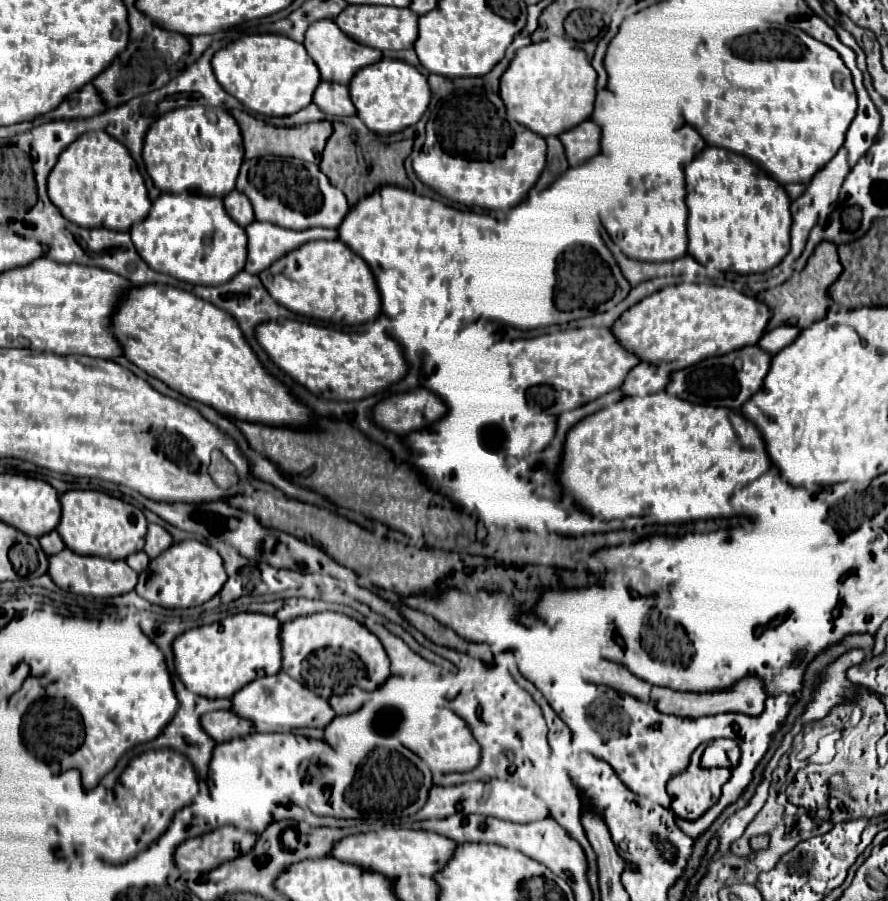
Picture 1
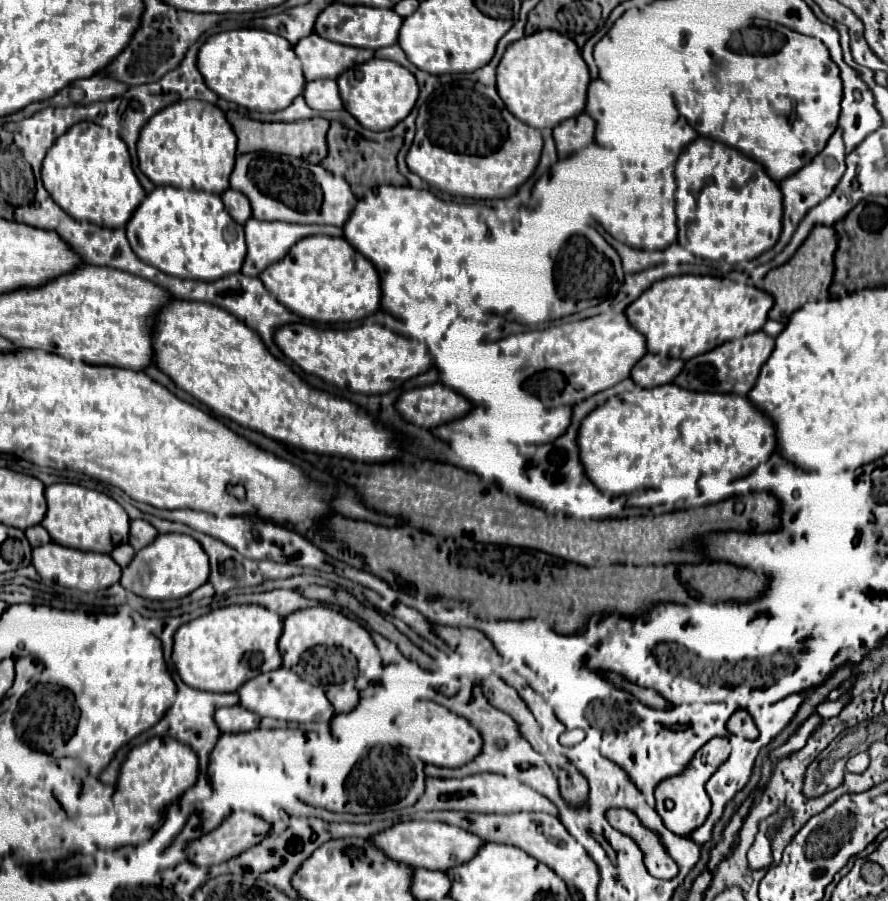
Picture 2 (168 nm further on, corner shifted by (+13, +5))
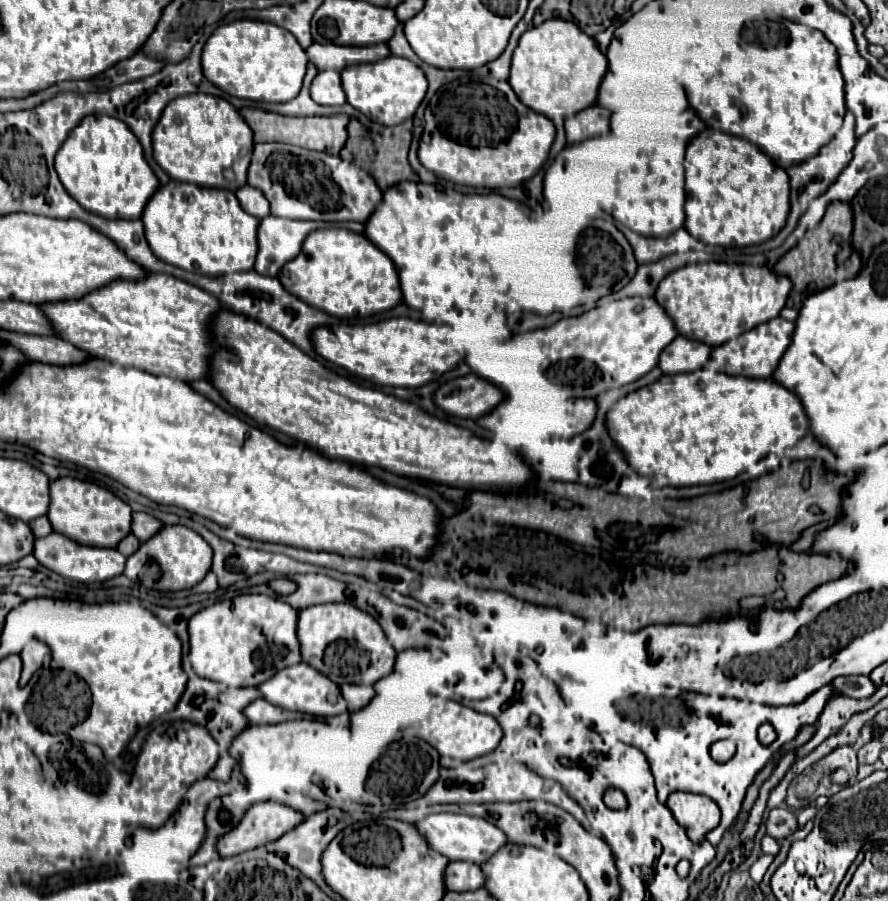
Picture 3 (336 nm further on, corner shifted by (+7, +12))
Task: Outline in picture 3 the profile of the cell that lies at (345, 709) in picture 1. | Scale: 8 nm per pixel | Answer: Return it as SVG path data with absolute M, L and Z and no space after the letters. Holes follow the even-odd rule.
M343 685L341 693L343 693L351 713L357 709L363 709L375 695L373 687L367 687L367 685Z

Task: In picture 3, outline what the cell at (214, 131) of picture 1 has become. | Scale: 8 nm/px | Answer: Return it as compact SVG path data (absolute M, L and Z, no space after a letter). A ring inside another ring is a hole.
M213 95L177 97L177 101L171 101L165 107L157 129L153 131L153 157L159 167L177 181L237 191L247 183L251 155L251 127L229 101Z

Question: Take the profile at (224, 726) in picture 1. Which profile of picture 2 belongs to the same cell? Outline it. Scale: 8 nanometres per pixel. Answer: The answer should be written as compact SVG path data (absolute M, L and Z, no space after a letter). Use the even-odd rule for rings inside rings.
M227 706L215 712L215 722L221 732L243 732L259 726L259 716L247 712L243 706Z

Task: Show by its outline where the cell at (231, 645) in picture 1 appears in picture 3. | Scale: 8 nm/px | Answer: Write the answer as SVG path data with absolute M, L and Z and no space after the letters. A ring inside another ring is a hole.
M239 595L231 601L215 603L207 609L195 613L189 621L189 643L191 653L189 661L197 675L221 681L233 687L257 687L273 677L277 671L291 667L301 661L299 639L297 639L297 611L269 595Z

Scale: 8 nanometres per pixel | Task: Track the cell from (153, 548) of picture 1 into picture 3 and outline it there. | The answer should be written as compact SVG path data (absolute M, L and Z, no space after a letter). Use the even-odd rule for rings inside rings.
M133 513L133 523L131 523L131 533L141 541L151 539L159 529L163 527L163 523L147 513Z

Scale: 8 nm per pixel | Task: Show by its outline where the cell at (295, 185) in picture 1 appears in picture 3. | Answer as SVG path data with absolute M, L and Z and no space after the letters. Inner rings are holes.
M287 143L255 145L249 167L249 185L265 193L271 203L271 215L287 219L365 223L383 199L375 179L349 161Z

